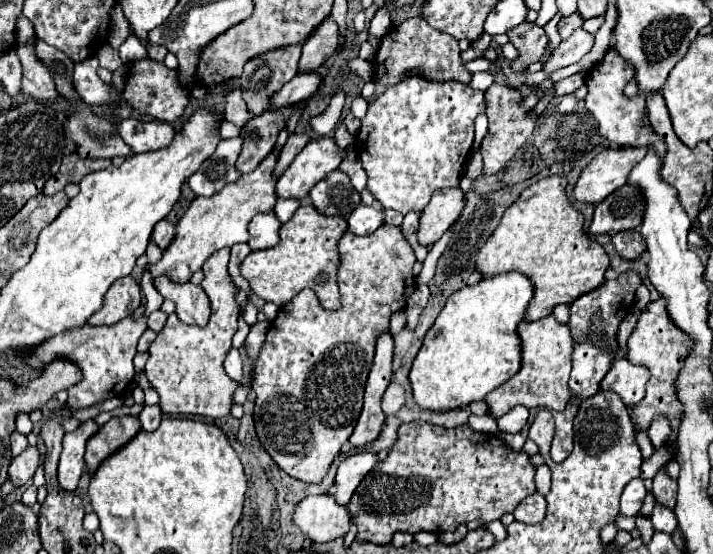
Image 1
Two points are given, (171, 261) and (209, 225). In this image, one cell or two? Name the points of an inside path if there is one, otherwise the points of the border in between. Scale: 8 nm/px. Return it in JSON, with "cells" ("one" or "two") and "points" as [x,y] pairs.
{"cells":"one","points":[[202,244]]}

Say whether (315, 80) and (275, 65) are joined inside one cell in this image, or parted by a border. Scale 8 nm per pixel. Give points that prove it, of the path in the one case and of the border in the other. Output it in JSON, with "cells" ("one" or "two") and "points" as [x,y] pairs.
{"cells":"two","points":[[270,110],[268,106],[270,98],[276,92],[279,92],[279,89],[291,81],[298,73]]}

